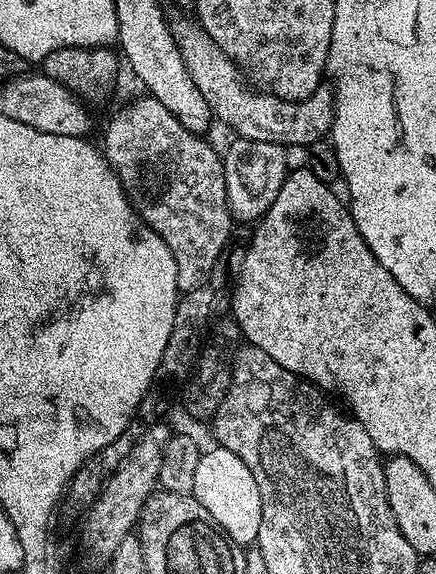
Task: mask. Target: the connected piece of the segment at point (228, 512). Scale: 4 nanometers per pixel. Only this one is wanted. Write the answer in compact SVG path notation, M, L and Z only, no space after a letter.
M217 445L211 448L211 451L203 450L198 456L193 498L200 505L204 505L208 513L212 513L212 517L218 522L222 532L230 538L231 543L253 544L260 533L262 520L262 502L256 477L252 477L252 469L248 469L248 465L244 465L244 461L236 457L236 453Z

